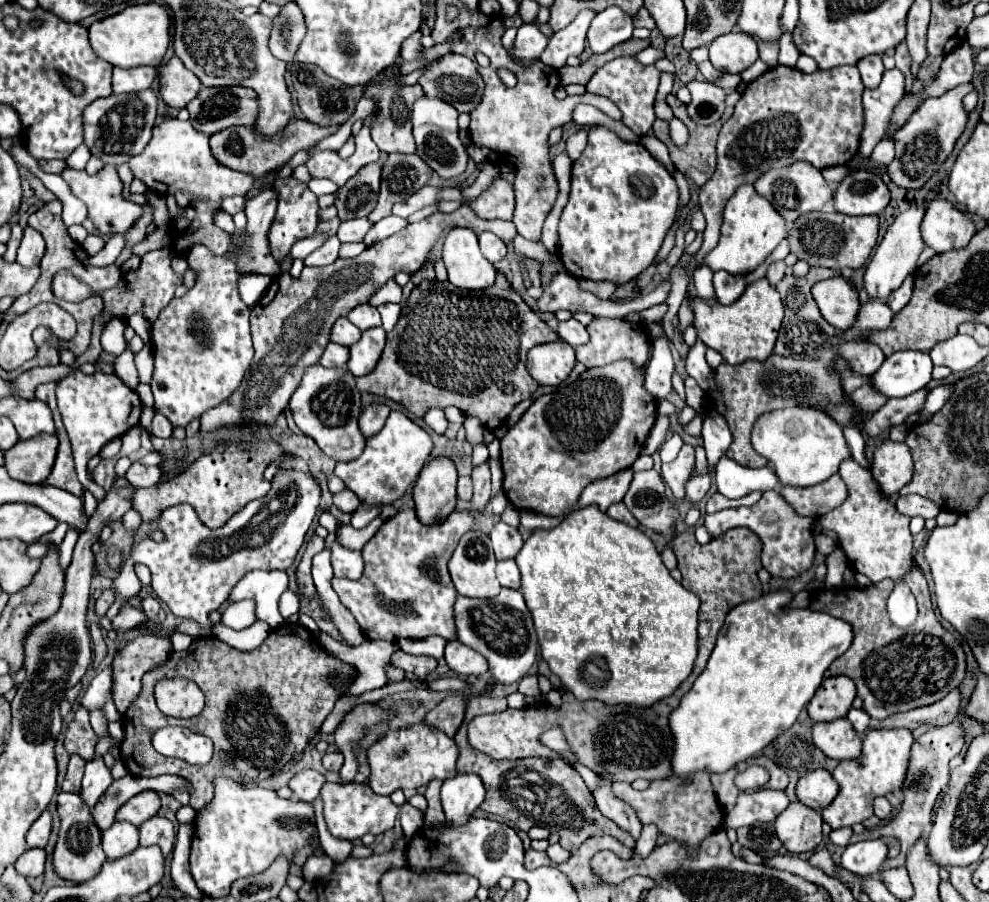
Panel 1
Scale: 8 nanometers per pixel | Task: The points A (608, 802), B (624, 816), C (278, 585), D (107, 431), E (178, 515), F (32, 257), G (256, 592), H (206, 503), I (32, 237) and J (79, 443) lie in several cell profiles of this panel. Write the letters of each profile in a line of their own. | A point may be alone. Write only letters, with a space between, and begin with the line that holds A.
A B
C G
D J
E
F I
H

